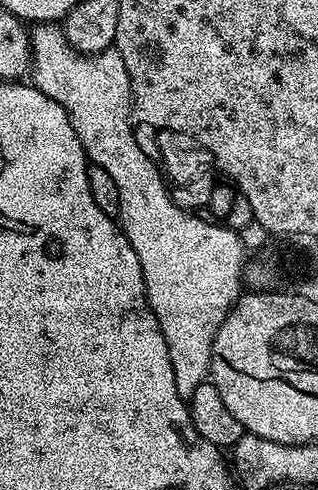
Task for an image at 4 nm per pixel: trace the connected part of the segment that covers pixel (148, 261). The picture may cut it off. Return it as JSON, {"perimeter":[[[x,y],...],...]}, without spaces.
{"perimeter":[[[55,24],[36,25],[30,31],[30,35],[30,81],[41,93],[61,104],[61,108],[65,108],[73,124],[73,132],[83,146],[83,153],[94,165],[105,168],[105,172],[109,172],[109,176],[113,176],[114,182],[117,183],[119,193],[117,222],[121,227],[121,233],[129,240],[133,252],[137,252],[143,283],[147,285],[147,303],[151,305],[157,324],[165,336],[177,392],[184,400],[189,400],[201,383],[208,381],[217,328],[221,328],[225,316],[241,297],[239,285],[242,287],[245,282],[245,257],[243,258],[245,249],[240,235],[235,230],[214,226],[213,223],[190,214],[190,209],[179,206],[172,198],[172,191],[156,159],[154,157],[151,159],[139,147],[139,142],[131,131],[131,122],[133,123],[131,85],[129,72],[125,72],[125,60],[121,60],[121,52],[112,48],[90,56],[78,54],[67,42],[62,29]]]}

